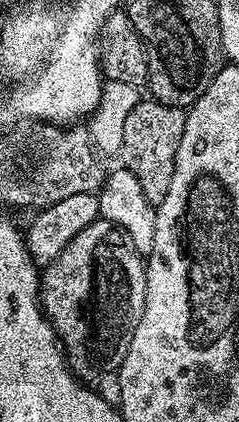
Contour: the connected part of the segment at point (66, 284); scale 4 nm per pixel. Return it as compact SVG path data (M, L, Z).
M104 218L91 222L87 230L79 230L79 234L71 238L67 250L63 250L55 262L44 265L39 276L41 308L57 333L69 368L78 380L96 382L101 374L116 372L120 368L145 309L145 266L146 261L135 250L128 234L118 224Z

